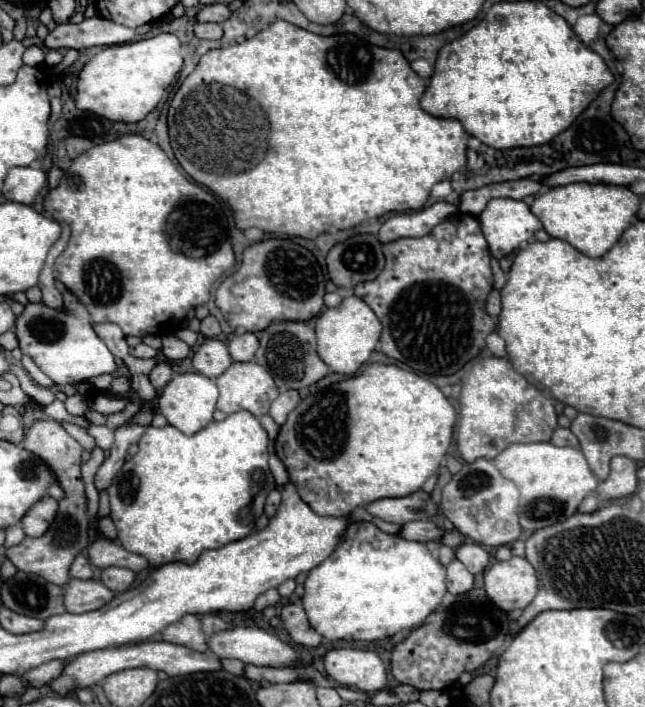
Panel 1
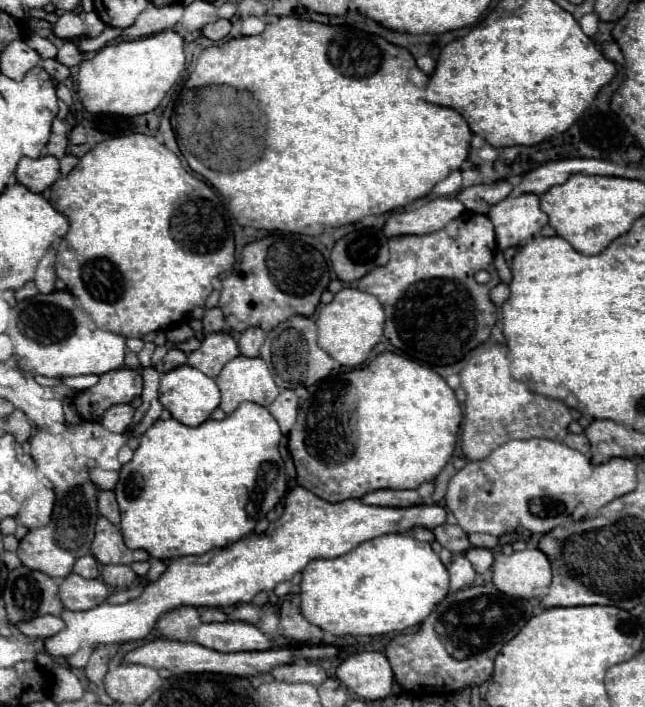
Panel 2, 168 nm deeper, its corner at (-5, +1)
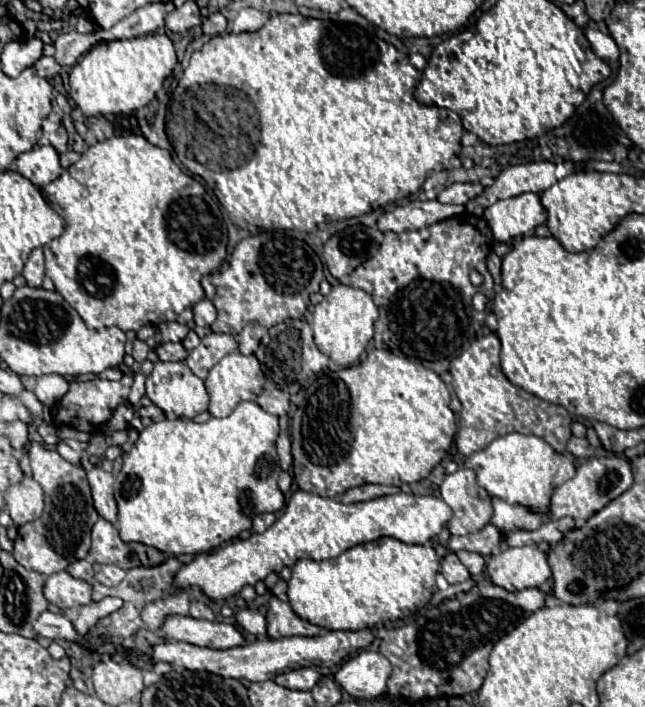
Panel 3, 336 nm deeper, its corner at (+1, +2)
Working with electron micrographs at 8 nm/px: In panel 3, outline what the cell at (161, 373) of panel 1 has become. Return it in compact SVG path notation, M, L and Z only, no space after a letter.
M166 342L156 348L156 354L160 360L184 360L188 352L180 342Z

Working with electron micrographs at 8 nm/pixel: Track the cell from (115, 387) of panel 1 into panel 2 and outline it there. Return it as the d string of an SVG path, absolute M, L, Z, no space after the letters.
M120 367L116 371L106 371L98 377L98 383L90 389L78 393L76 401L80 413L86 419L102 415L108 407L116 403L128 403L132 397L140 395L142 391L142 377L136 369Z

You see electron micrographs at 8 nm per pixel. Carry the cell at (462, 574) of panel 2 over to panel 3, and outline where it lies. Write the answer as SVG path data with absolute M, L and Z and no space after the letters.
M448 552L448 554L444 556L440 574L442 574L450 584L458 584L458 582L464 582L466 578L470 578L466 566L458 560L458 556L456 556L454 552Z

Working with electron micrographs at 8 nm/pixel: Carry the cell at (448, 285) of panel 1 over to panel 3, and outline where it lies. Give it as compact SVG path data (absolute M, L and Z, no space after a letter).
M468 212L462 214L462 216L454 216L454 218L436 222L436 224L432 224L430 228L406 230L406 232L400 232L400 234L396 234L396 232L386 232L386 234L384 234L384 240L382 240L378 252L376 252L372 258L368 258L366 262L362 262L362 264L350 274L350 280L352 280L352 286L354 286L354 288L366 290L366 292L374 298L374 304L376 304L378 310L380 310L380 316L378 316L374 328L376 328L376 332L382 332L384 342L386 342L392 350L398 348L398 350L402 350L408 358L416 358L416 360L442 360L442 358L448 358L448 356L456 356L456 354L458 354L458 350L462 348L462 344L464 344L464 340L466 340L466 330L470 328L470 320L472 320L472 316L476 314L474 308L472 308L472 296L478 292L478 288L472 286L468 274L470 274L470 270L474 270L474 268L476 268L480 274L488 274L488 270L486 270L486 256L490 254L490 246L492 246L490 236L492 236L492 230L490 230L488 222L484 222L482 218L476 218L476 216L472 216L472 214L468 214Z

